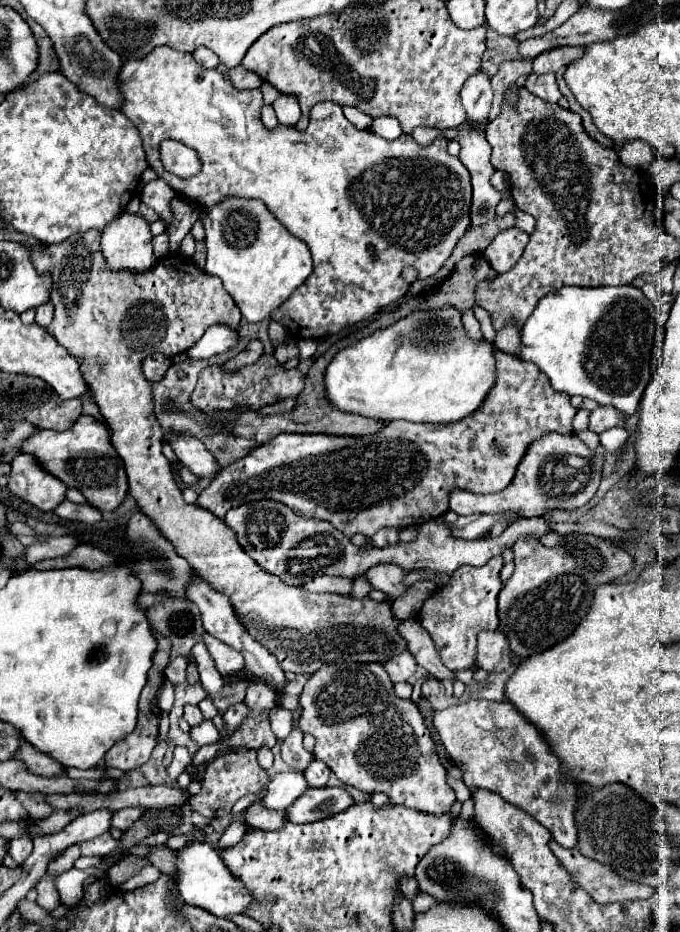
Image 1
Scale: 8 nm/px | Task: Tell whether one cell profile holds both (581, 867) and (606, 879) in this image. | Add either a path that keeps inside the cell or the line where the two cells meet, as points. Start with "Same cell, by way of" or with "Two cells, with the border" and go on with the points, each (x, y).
Same cell, by way of (597, 871)

